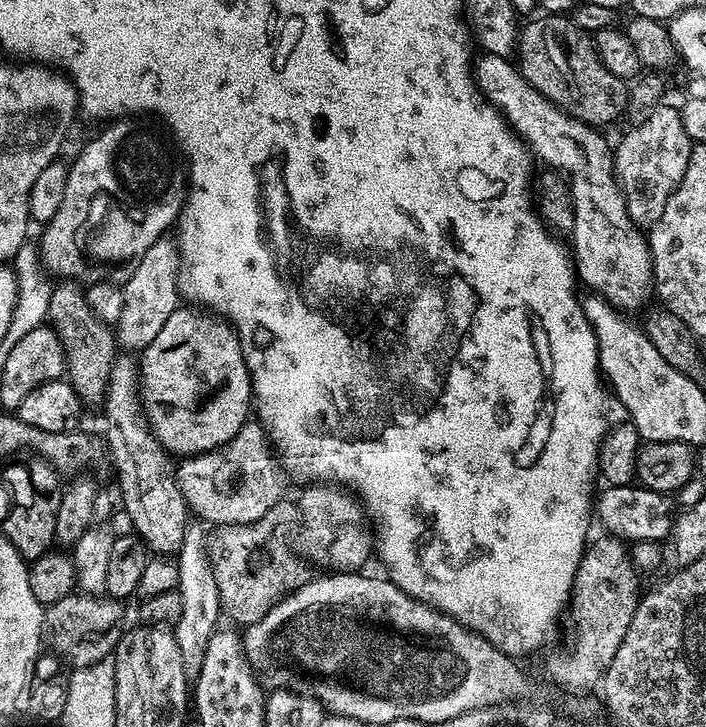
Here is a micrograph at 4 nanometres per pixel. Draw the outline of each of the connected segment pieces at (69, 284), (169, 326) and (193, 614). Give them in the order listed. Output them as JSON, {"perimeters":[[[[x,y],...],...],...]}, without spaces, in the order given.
{"perimeters":[[[[72,280],[61,281],[53,287],[49,310],[52,329],[59,338],[66,358],[65,373],[73,389],[80,398],[101,397],[105,391],[105,380],[110,373],[111,363],[116,356],[113,329],[107,327],[102,322],[104,320],[89,307],[83,287]]],[[[196,306],[177,307],[138,361],[143,408],[152,410],[147,416],[148,427],[169,453],[187,458],[198,452],[213,452],[230,442],[249,419],[254,404],[249,361],[242,354],[238,334],[231,324],[211,311]]],[[[189,523],[183,529],[183,539],[178,544],[180,557],[176,556],[174,560],[178,570],[177,589],[182,600],[181,617],[174,625],[174,633],[188,678],[198,676],[203,656],[206,654],[207,644],[220,624],[218,622],[220,611],[222,611],[218,582],[214,580],[214,570],[208,557],[208,536],[199,528],[201,525],[196,524]]]]}

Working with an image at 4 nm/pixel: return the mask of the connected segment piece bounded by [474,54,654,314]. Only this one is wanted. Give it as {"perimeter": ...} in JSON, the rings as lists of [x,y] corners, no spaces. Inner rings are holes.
{"perimeter":[[[491,54],[481,55],[481,60],[477,59],[474,64],[474,83],[482,93],[485,101],[491,107],[495,108],[501,116],[504,117],[509,128],[520,137],[521,141],[530,149],[531,155],[535,157],[537,161],[540,160],[544,164],[549,164],[552,168],[557,168],[560,172],[569,172],[568,180],[566,179],[566,191],[570,197],[570,203],[572,205],[572,226],[570,229],[570,235],[572,235],[571,243],[574,245],[574,267],[578,273],[579,279],[584,280],[589,284],[589,289],[595,290],[599,295],[603,296],[613,308],[617,310],[623,310],[625,313],[632,314],[630,312],[636,312],[648,299],[653,299],[654,296],[654,281],[652,279],[652,253],[648,247],[648,242],[645,233],[641,229],[636,227],[636,223],[630,218],[628,213],[628,207],[624,201],[624,193],[620,191],[620,182],[616,179],[616,169],[614,167],[614,152],[608,144],[599,136],[597,129],[591,124],[583,124],[581,120],[575,120],[573,116],[569,116],[567,112],[557,108],[556,105],[551,104],[548,100],[545,100],[544,95],[538,90],[534,90],[530,84],[526,82],[526,78],[520,72],[519,67],[507,56],[494,56]]]}

